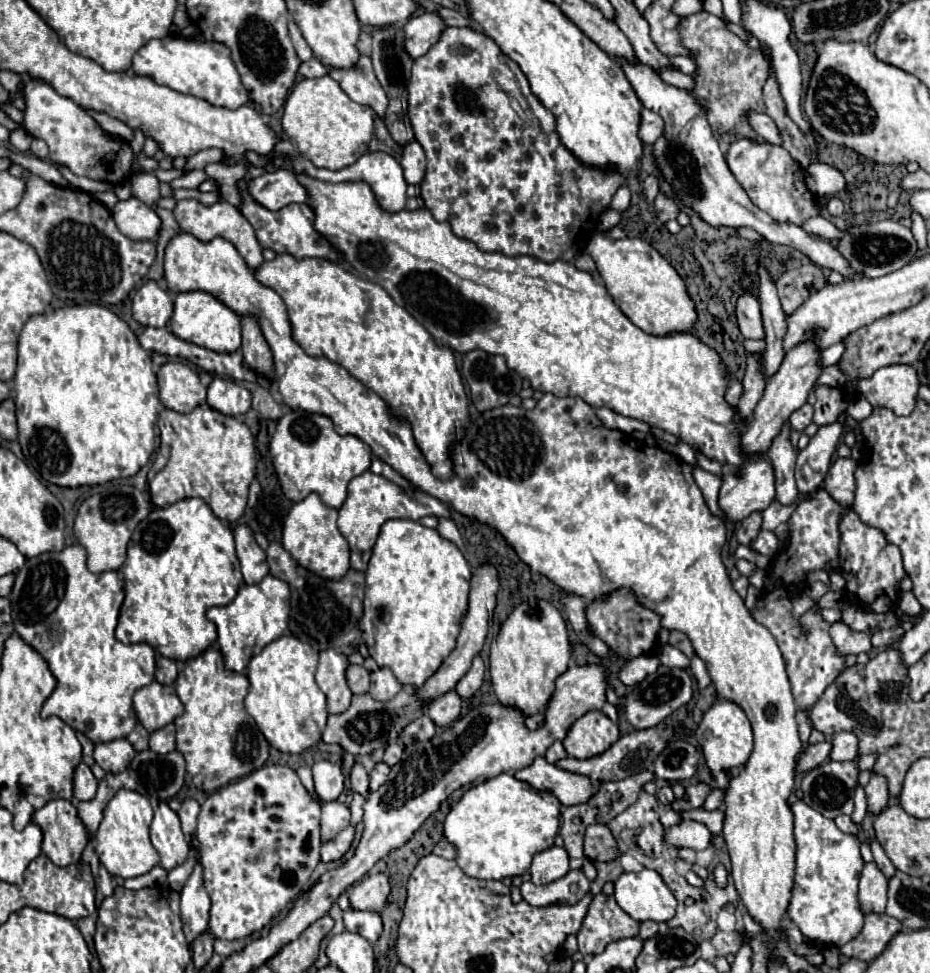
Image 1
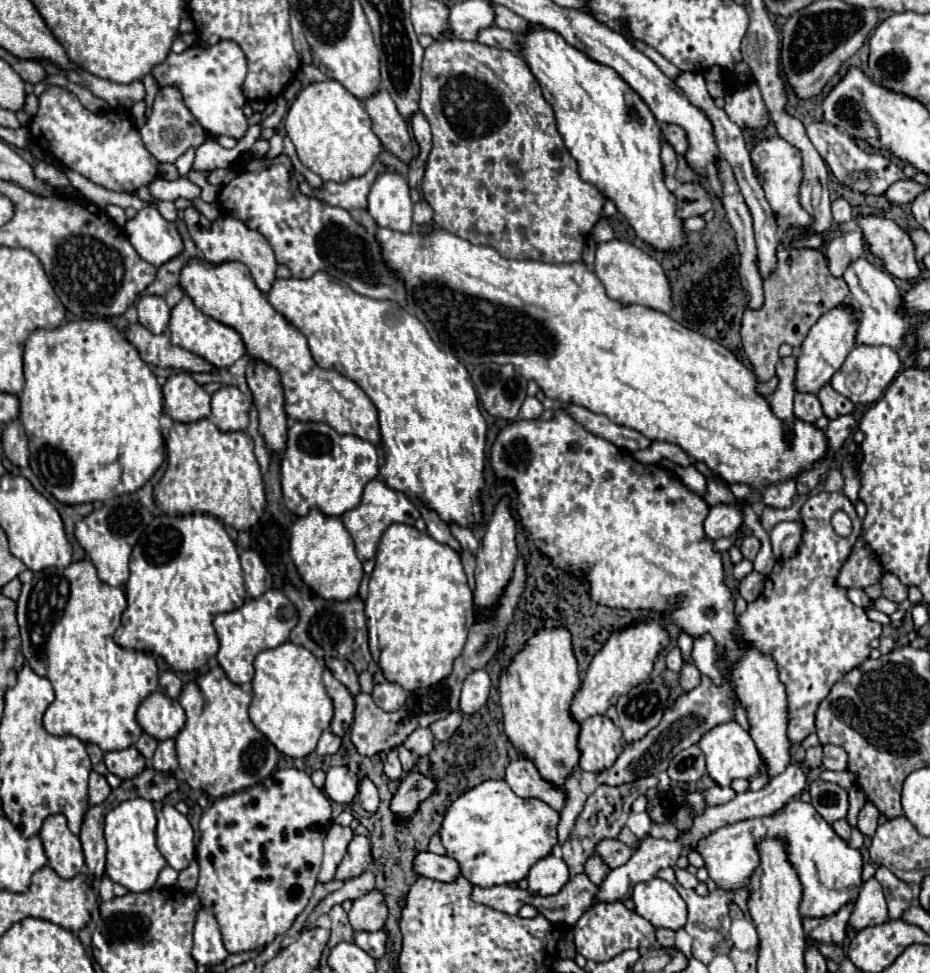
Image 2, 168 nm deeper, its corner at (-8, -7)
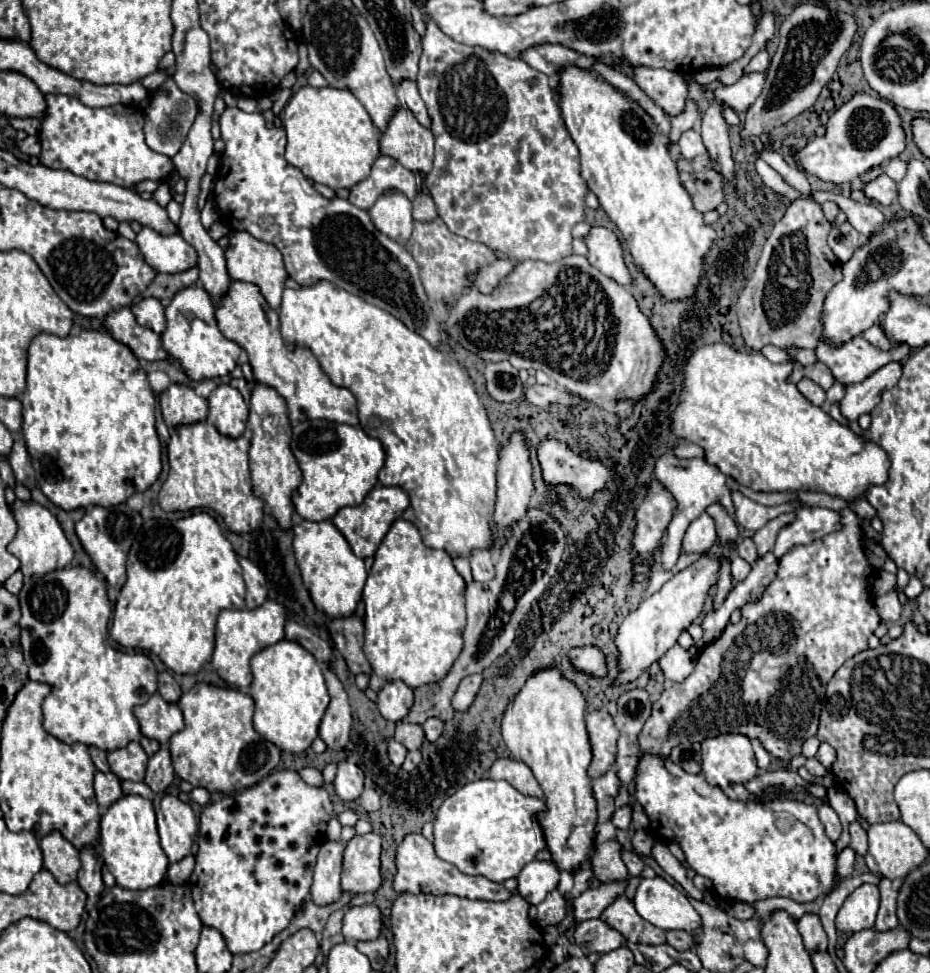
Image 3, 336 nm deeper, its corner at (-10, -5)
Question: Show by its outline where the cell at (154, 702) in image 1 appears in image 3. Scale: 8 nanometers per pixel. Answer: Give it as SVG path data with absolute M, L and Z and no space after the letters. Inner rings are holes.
M154 693L144 705L136 707L134 715L140 723L142 735L156 739L160 745L166 745L174 733L184 729L180 707L164 701L160 693Z

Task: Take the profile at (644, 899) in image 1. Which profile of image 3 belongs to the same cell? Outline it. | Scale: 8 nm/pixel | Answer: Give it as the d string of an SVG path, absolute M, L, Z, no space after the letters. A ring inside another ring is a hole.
M662 877L640 881L634 897L634 907L646 921L664 931L694 931L700 927L700 915L690 905L688 897Z

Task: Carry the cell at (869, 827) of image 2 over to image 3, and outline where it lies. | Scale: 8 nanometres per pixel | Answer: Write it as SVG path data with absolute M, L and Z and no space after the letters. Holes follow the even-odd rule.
M854 821L850 825L850 847L858 853L858 855L864 855L868 851L868 835L866 835L866 829L862 827L860 821Z

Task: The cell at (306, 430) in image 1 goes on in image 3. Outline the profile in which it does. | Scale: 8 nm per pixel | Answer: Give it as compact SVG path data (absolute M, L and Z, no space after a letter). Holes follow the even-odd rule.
M324 419L294 423L290 447L292 447L292 453L294 453L300 469L302 469L302 483L292 493L292 505L298 511L298 515L306 521L328 521L342 507L360 505L364 501L366 493L378 483L378 471L382 469L384 459L386 459L382 443L378 439L368 437L360 427L332 423L332 421L324 421Z

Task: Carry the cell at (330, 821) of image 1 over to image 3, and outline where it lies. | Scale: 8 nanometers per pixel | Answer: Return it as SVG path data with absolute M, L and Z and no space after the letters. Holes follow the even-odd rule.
M324 841L318 853L318 863L314 867L314 883L310 889L310 897L318 905L328 905L338 901L340 887L340 871L342 871L342 841Z

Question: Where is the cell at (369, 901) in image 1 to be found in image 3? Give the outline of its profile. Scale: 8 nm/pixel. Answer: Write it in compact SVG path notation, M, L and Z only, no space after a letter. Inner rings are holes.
M370 903L362 907L350 907L344 915L344 927L342 933L348 939L354 941L370 941L380 935L382 919L380 919L380 909Z

